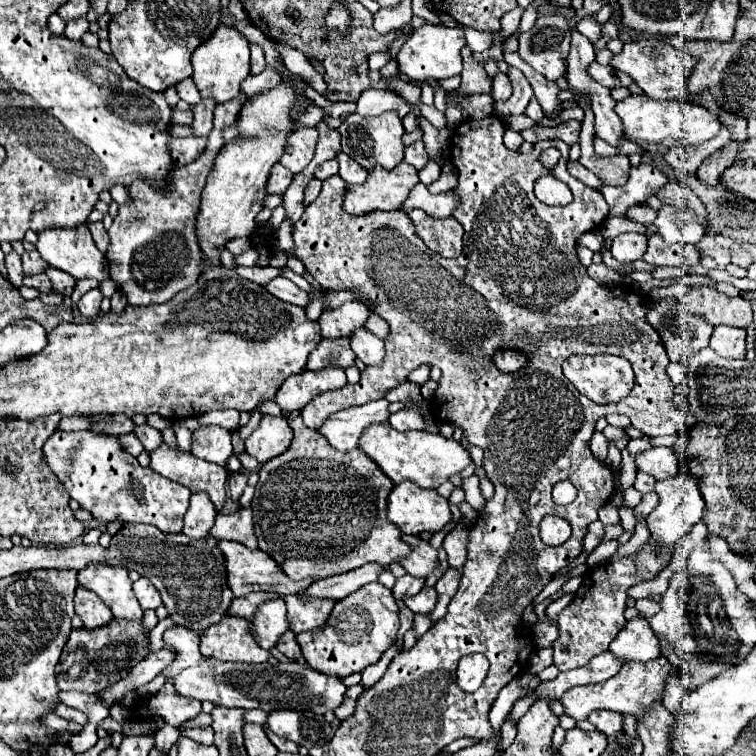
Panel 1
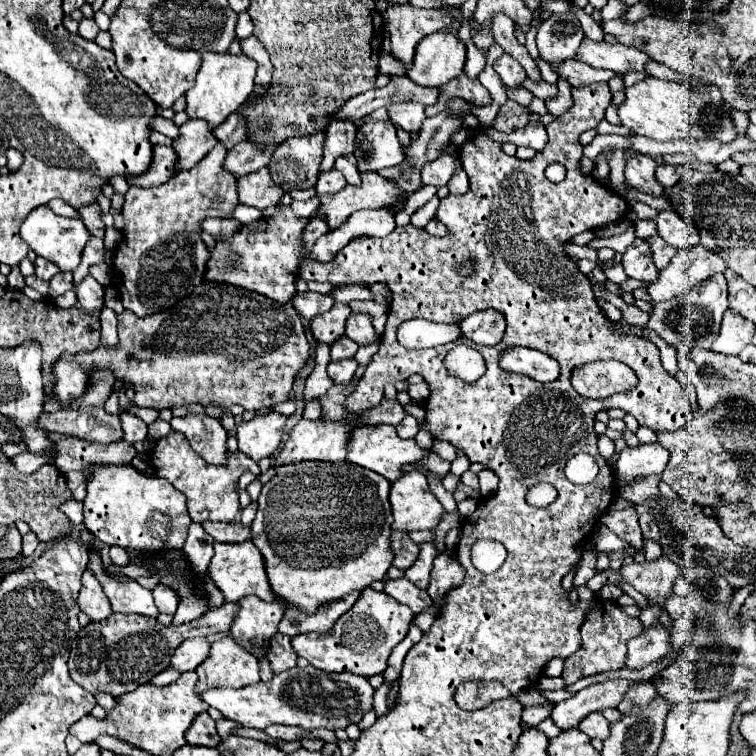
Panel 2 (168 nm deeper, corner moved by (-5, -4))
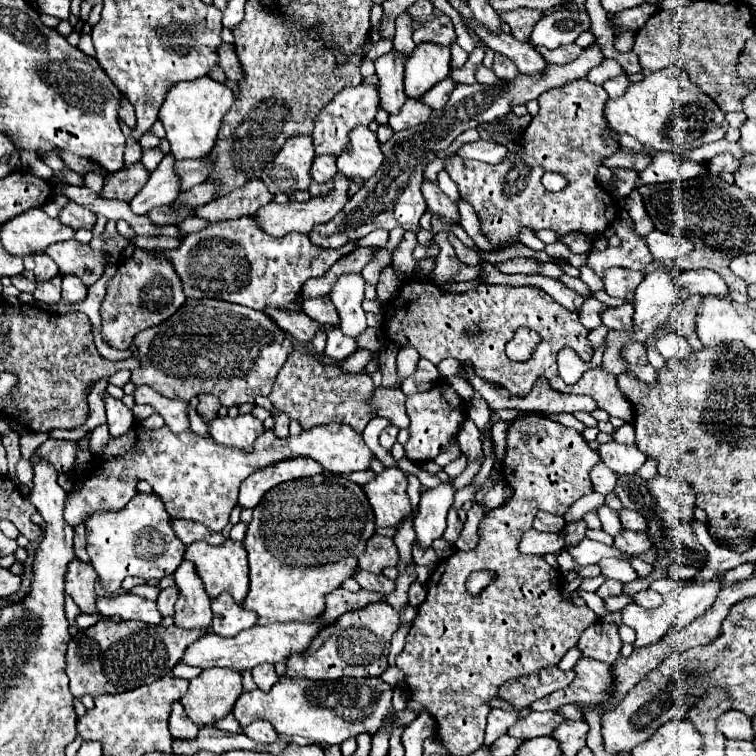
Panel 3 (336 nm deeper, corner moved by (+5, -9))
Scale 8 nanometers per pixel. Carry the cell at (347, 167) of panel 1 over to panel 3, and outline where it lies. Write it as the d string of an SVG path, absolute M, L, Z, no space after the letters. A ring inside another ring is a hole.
M316 156L312 164L314 182L330 182L336 176L336 158L334 156Z

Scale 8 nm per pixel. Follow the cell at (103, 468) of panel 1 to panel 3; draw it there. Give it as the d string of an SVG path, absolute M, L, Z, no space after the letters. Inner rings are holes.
M138 492L124 510L90 514L84 520L88 554L94 570L98 572L100 584L106 594L118 594L122 590L122 580L126 576L138 578L164 578L170 576L182 562L186 546L176 538L172 530L170 514L160 502L158 494Z

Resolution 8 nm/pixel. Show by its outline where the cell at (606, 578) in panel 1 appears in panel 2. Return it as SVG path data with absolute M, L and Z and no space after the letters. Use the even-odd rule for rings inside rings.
M596 599L596 601L598 601L598 605L590 611L590 615L586 617L586 623L580 629L582 647L566 659L564 673L562 673L562 679L566 685L572 685L578 679L588 677L588 675L622 669L622 665L626 663L626 643L632 637L636 637L638 633L642 633L640 619L622 613L614 601L604 601L604 599Z

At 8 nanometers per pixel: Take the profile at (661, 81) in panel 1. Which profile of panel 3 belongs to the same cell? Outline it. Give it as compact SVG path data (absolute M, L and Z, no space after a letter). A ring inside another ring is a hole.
M568 44L568 46L560 46L560 48L556 48L556 50L538 48L538 52L540 52L550 64L568 64L568 62L574 62L574 60L584 52L584 48L578 46L578 44Z

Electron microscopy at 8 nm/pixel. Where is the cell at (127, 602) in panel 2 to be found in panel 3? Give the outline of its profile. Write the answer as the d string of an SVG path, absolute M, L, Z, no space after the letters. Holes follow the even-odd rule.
M134 594L104 596L98 600L98 610L104 616L120 616L122 620L140 620L148 624L160 624L162 620L156 602L144 600Z

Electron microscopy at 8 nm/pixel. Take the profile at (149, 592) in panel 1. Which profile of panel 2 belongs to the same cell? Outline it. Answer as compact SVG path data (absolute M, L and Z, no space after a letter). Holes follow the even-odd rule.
M156 585L152 589L152 593L154 593L154 601L156 601L160 613L170 613L170 615L176 613L180 599L178 599L178 593L174 589L170 589L166 585Z

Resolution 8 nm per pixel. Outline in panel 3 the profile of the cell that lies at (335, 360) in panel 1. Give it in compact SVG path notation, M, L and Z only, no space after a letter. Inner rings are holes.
M338 328L328 332L328 340L326 340L326 350L324 356L332 362L340 362L344 360L348 354L352 354L356 350L356 340L344 336Z

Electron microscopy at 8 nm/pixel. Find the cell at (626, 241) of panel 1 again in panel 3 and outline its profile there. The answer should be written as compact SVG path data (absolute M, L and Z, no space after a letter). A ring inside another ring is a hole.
M612 268L608 274L604 274L604 288L608 296L620 296L626 298L628 302L634 300L634 290L642 282L644 274L634 272L634 270L624 270L624 268Z

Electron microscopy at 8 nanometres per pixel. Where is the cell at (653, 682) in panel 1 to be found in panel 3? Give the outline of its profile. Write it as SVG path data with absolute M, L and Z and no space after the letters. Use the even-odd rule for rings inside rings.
M556 710L552 712L530 712L524 720L516 722L508 728L508 734L514 738L536 738L536 736L550 736L556 726L564 722L564 716Z

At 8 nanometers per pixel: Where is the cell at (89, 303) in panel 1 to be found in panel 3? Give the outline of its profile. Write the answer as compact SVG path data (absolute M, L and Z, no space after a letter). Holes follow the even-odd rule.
M64 276L62 278L62 298L68 304L76 304L86 298L86 286L76 276Z

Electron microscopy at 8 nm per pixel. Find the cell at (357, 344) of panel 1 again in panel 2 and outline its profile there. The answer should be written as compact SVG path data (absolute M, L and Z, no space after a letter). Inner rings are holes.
M352 311L350 317L346 319L346 335L358 341L358 345L368 345L378 339L372 327L372 317L368 313L356 313L356 311Z

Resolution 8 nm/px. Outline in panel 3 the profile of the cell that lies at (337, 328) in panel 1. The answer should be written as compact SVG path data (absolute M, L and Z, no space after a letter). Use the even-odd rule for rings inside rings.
M266 308L264 310L282 330L290 332L298 342L310 344L318 332L328 332L330 326L320 326L312 322L302 310L278 310L278 308Z

